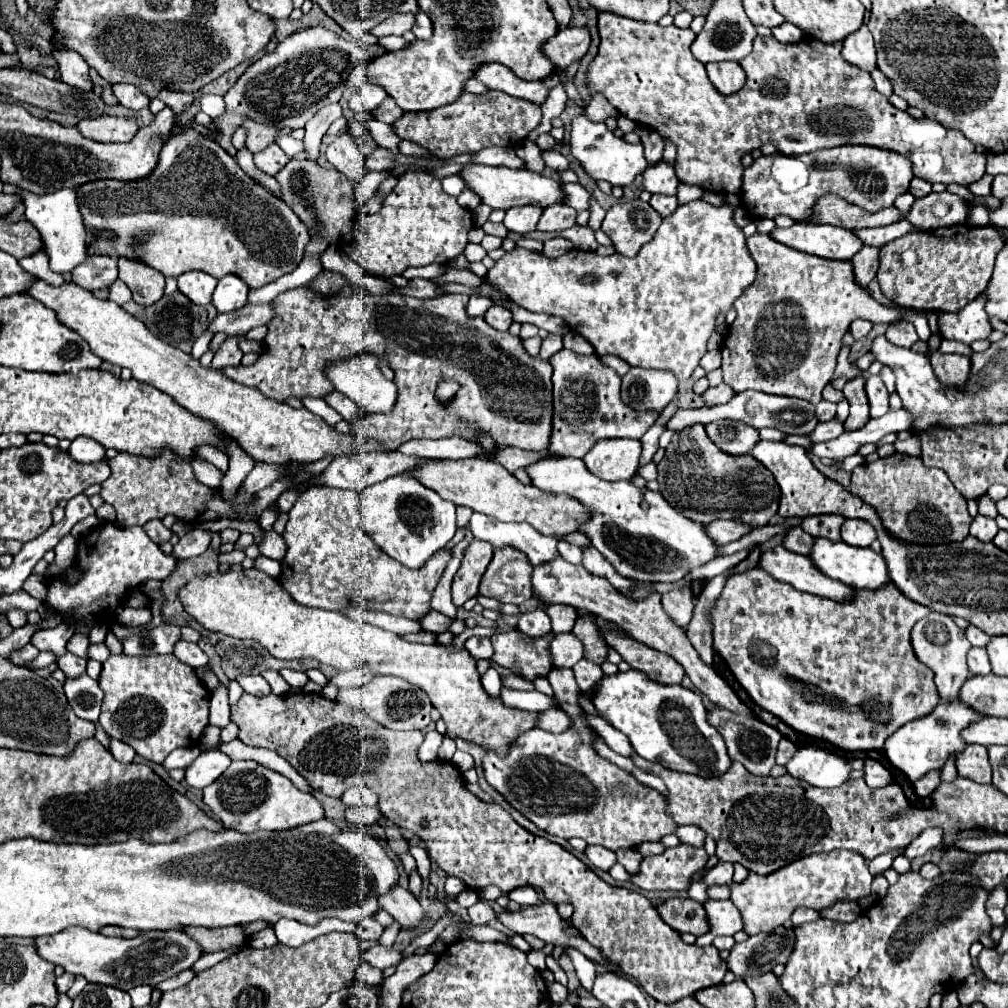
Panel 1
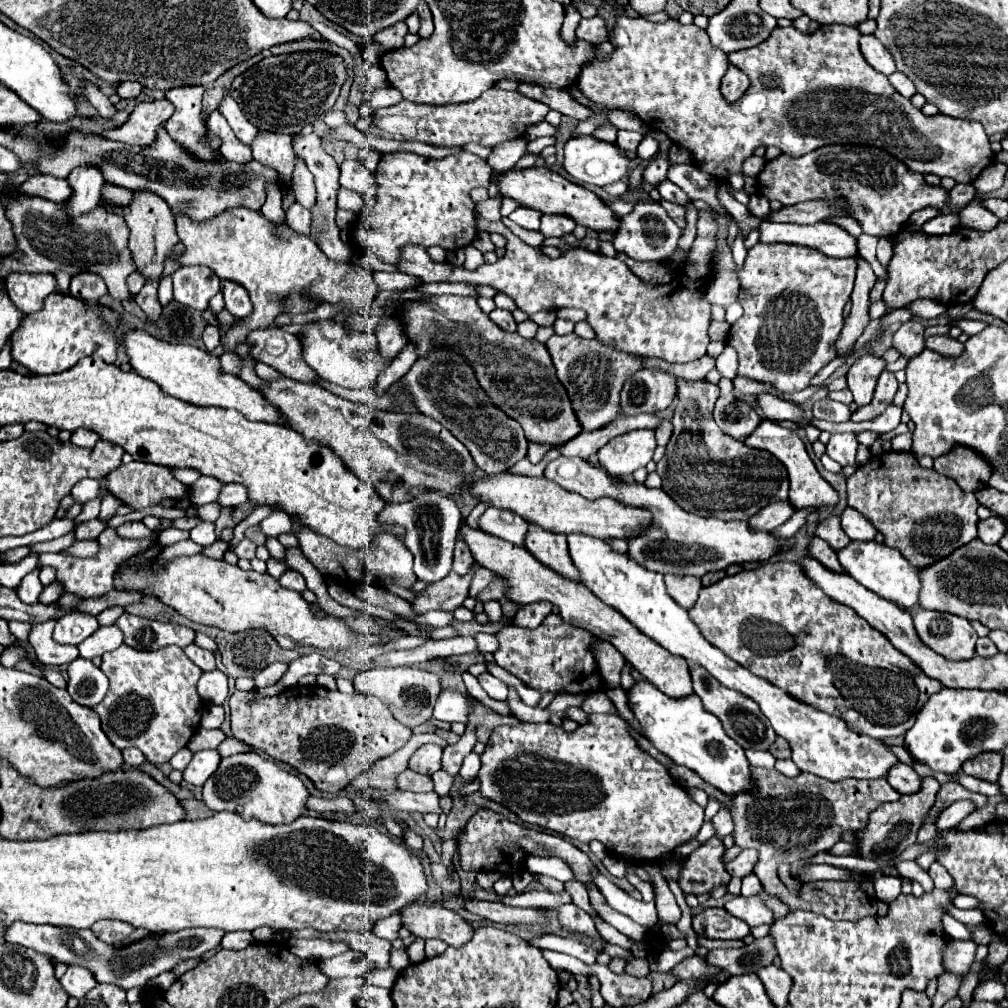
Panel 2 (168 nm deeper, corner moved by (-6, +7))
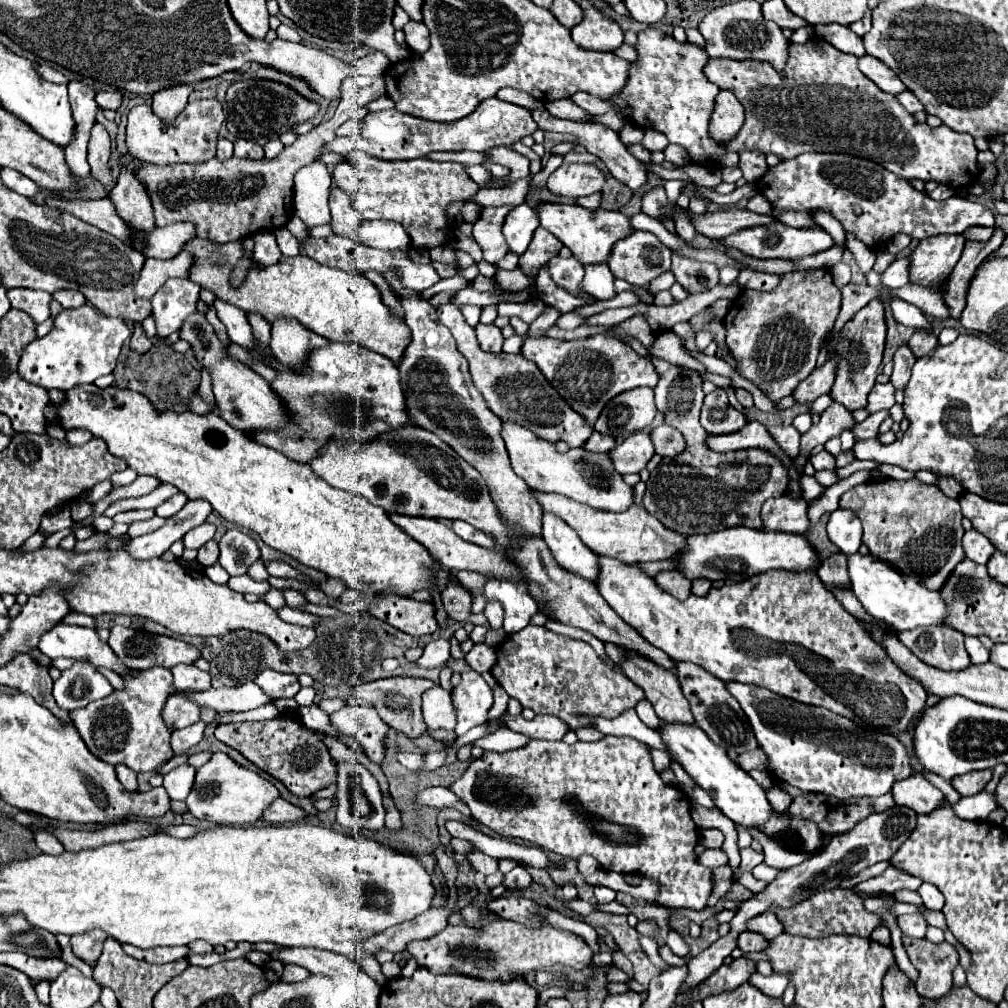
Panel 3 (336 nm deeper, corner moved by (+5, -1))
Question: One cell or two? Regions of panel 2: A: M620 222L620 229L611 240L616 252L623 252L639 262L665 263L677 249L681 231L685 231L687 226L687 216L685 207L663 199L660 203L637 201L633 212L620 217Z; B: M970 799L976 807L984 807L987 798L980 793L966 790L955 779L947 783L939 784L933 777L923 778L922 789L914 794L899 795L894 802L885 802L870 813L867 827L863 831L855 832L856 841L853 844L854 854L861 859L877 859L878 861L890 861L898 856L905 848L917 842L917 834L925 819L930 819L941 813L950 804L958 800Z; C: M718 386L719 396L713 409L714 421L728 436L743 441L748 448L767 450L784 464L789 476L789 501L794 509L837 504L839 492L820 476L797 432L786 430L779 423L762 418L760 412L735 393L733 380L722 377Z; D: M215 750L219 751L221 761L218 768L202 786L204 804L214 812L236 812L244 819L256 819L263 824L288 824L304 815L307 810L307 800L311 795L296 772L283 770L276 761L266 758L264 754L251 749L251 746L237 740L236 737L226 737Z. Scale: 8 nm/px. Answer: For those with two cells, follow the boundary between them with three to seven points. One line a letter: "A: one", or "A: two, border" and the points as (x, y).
A: two, border (659, 204), (669, 217), (681, 230)
B: two, border (941, 784), (935, 796), (935, 801), (926, 817)
C: two, border (762, 418), (753, 430), (743, 441)
D: two, border (251, 750), (241, 751), (221, 758)

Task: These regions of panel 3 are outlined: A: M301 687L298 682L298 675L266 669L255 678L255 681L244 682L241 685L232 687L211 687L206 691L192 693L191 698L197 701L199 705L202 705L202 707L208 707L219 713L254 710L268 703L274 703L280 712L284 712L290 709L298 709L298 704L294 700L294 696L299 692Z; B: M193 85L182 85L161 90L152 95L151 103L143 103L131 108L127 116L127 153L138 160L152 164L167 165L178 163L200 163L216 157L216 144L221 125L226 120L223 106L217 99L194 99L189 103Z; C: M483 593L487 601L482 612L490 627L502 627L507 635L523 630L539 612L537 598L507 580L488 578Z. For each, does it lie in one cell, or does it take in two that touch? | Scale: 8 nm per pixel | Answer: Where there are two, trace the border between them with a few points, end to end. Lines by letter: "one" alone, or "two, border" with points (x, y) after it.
A: two, border (254, 681), (267, 695), (273, 698), (293, 698)
B: two, border (188, 102), (176, 118), (169, 123), (166, 123), (151, 109), (151, 103)
C: two, border (487, 600), (495, 598), (502, 606), (502, 627)

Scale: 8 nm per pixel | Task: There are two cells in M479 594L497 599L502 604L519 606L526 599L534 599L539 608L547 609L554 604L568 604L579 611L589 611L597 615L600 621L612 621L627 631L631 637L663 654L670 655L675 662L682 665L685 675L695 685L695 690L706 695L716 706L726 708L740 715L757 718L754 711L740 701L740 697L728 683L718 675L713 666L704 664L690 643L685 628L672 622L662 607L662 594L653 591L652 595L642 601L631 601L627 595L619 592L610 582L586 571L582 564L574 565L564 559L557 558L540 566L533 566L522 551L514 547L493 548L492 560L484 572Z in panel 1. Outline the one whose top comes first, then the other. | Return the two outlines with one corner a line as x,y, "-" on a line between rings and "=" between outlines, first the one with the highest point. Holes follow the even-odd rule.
509,546
493,548
479,594
497,599
502,604
519,606
533,595
532,572
533,565
522,551
=
557,558
540,566
533,566
532,599
538,603
539,608
547,609
554,604
568,604
579,611
589,611
597,615
600,621
612,621
627,631
631,637
663,654
670,655
675,662
682,665
685,675
695,685
695,690
706,695
716,706
726,708
740,715
757,718
754,711
740,701
740,697
728,683
718,675
713,666
704,664
690,643
685,628
680,628
672,622
662,607
662,594
653,591
652,595
642,601
631,601
627,595
619,592
610,582
586,571
582,564
574,565
564,559

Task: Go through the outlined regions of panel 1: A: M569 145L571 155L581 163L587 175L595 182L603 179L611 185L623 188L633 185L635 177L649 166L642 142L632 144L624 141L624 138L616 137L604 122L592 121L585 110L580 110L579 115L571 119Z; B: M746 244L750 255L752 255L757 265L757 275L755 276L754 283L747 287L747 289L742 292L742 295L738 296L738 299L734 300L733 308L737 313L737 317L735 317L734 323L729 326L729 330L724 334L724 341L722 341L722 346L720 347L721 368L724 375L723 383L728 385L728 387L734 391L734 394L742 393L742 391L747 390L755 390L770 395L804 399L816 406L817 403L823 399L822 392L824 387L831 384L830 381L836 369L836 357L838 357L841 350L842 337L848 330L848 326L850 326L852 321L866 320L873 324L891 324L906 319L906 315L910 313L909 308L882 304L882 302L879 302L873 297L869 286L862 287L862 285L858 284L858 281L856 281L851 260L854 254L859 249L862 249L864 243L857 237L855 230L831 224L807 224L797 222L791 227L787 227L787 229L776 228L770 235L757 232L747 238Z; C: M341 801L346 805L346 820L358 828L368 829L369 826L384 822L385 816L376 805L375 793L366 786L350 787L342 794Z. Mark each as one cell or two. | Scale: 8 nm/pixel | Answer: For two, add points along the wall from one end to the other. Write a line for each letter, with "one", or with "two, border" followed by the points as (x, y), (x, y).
A: one
B: two, border (770, 236), (803, 252), (815, 254), (823, 258), (850, 260)
C: two, border (375, 805), (365, 804), (347, 808)

